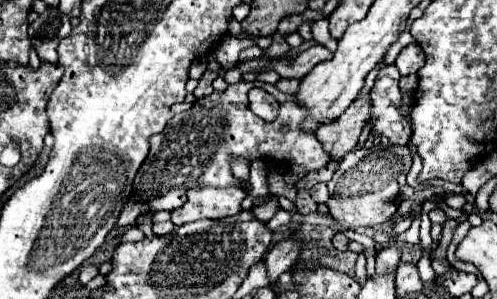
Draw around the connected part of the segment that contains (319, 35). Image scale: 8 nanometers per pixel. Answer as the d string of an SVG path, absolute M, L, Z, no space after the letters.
M327 19L315 21L313 27L311 27L311 33L313 33L313 41L325 45L332 53L335 52L335 49L337 49L337 39L333 39L333 37L329 35L329 21L327 21Z

